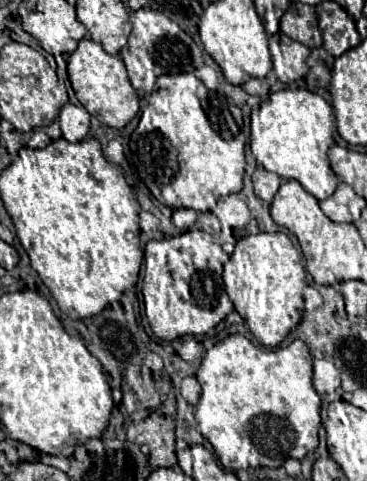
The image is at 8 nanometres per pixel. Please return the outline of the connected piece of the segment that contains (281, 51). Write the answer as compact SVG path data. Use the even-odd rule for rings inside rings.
M277 33L270 36L269 50L273 71L279 81L288 84L306 76L306 72L308 72L306 58L310 54L310 50L306 46L286 38L282 33Z

